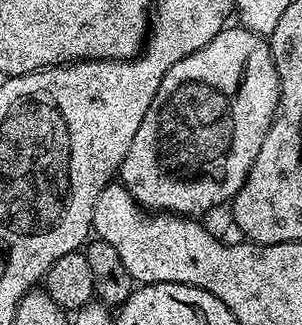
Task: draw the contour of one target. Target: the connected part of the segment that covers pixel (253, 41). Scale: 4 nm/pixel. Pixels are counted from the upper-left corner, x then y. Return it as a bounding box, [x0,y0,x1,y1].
[119,25,280,217]

